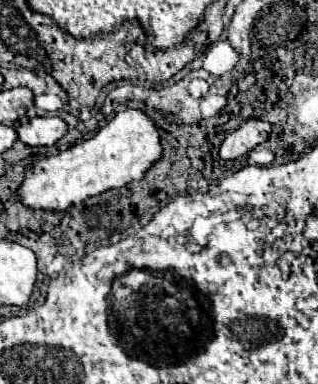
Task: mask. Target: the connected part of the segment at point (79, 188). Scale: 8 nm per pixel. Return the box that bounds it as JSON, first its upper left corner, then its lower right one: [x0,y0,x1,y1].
[19,109,163,211]

